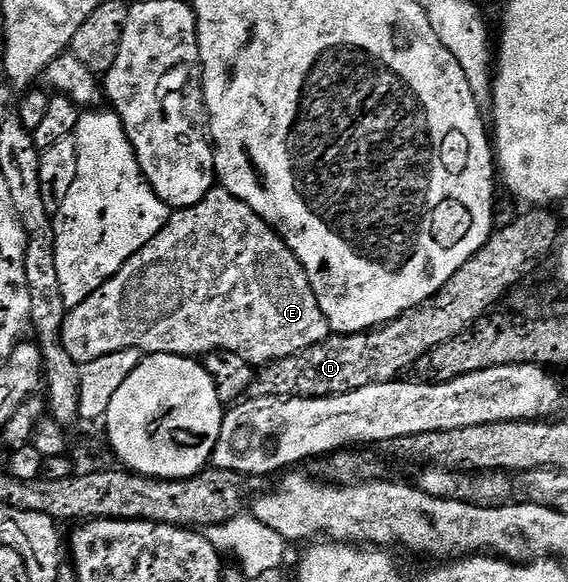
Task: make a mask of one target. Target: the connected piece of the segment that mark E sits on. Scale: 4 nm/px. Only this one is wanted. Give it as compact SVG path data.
M215 188L208 192L208 196L204 196L204 200L200 200L200 204L189 206L183 210L174 210L162 231L152 240L148 240L148 244L144 244L138 252L132 255L115 275L111 276L102 287L92 292L78 307L67 309L66 319L62 325L62 343L68 356L72 356L72 360L79 364L125 350L141 350L146 356L152 354L205 356L211 354L213 350L227 350L236 352L236 356L244 356L244 360L249 362L265 364L280 360L284 356L292 356L317 342L323 342L330 337L331 333L324 312L320 312L316 292L312 292L308 272L304 272L304 268L292 252L292 248L288 248L288 244L280 237L277 230L266 223L259 214L252 212L252 208L248 208L248 204L244 200L232 196L232 192Z

